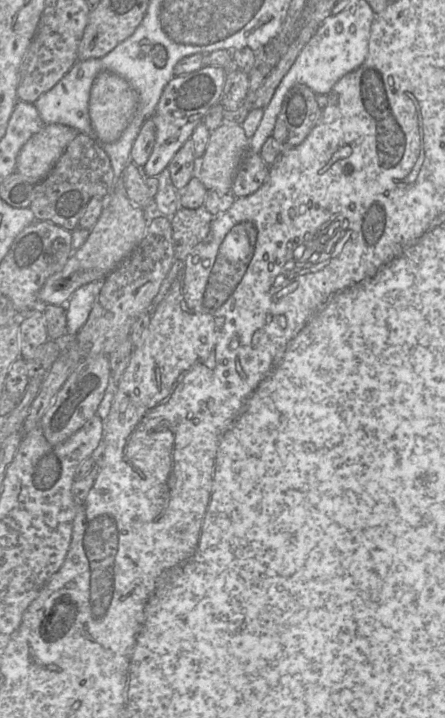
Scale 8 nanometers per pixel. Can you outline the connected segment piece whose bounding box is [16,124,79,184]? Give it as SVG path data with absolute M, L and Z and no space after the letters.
M48 124L33 135L17 157L16 172L32 184L44 180L78 131L61 124Z

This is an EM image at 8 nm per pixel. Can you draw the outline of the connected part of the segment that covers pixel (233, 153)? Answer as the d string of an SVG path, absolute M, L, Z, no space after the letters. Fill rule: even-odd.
M223 123L211 132L205 153L198 162L196 176L209 191L232 193L232 185L250 140L241 125Z

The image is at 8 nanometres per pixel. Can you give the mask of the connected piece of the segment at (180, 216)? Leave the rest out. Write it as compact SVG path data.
M176 208L170 216L175 260L182 262L195 246L205 240L214 216L205 208Z

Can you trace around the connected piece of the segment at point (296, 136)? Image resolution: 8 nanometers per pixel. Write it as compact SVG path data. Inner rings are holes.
M296 83L287 91L271 136L279 145L280 153L284 153L301 144L319 122L323 109L316 100L316 93L306 84Z

